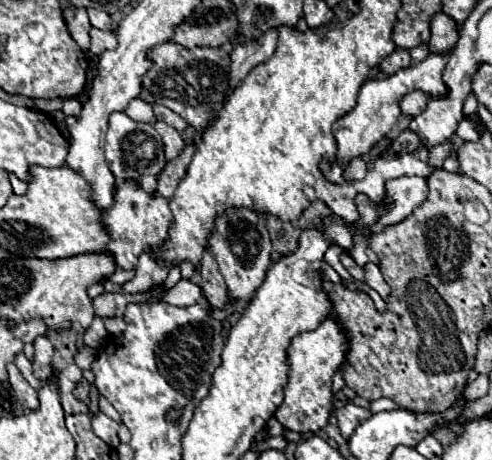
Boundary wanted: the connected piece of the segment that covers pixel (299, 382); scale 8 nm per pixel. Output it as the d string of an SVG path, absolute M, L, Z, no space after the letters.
M324 319L314 331L296 335L288 345L288 383L284 387L284 401L276 411L276 419L284 429L296 433L316 433L320 431L332 413L332 377L344 363L348 351L346 335L334 319Z

